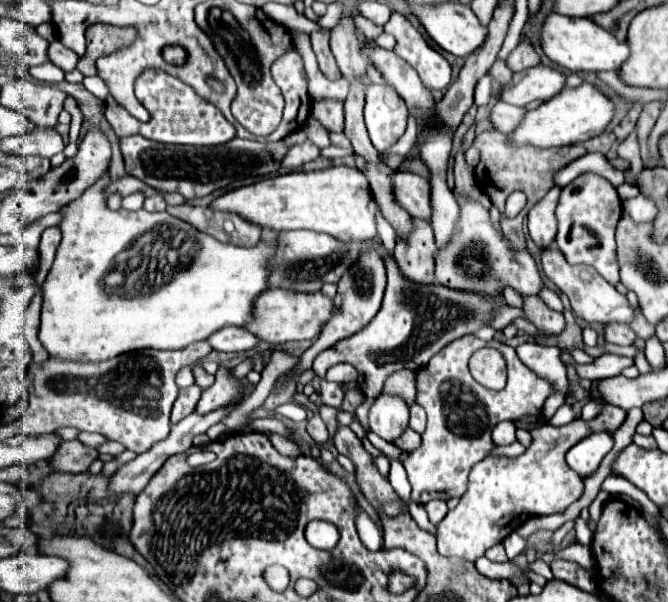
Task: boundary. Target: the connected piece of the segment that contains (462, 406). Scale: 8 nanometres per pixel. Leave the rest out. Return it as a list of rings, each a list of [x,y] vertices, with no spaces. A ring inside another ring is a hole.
[[[464,335],[450,345],[446,345],[430,363],[416,373],[418,381],[418,403],[428,413],[428,425],[422,433],[422,443],[418,449],[410,451],[404,459],[404,469],[412,485],[412,503],[428,503],[432,499],[462,497],[468,489],[470,469],[486,459],[496,447],[492,441],[492,429],[498,421],[518,421],[522,417],[538,417],[542,413],[544,401],[554,393],[554,387],[548,385],[542,377],[528,371],[528,367],[518,359],[516,351],[510,345],[504,345],[496,339],[480,341],[472,335]],[[482,347],[496,347],[504,351],[508,365],[508,385],[504,391],[490,391],[480,387],[468,371],[468,359],[474,351]]]

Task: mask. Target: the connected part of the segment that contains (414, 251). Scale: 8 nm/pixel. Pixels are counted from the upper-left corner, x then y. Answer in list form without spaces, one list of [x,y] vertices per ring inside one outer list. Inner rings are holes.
[[[414,219],[414,231],[408,241],[396,241],[394,259],[404,279],[416,285],[434,283],[434,255],[438,247],[430,223]]]

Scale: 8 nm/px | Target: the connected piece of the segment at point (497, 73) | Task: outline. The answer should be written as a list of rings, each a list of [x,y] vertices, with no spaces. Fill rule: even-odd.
[[[496,61],[494,63],[494,67],[490,69],[490,75],[492,75],[492,83],[494,83],[494,87],[504,87],[504,85],[508,85],[508,81],[512,81],[512,71],[506,67],[506,63],[504,61]]]

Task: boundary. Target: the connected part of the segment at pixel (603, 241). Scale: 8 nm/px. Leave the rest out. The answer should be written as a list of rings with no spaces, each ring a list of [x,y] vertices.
[[[582,173],[560,193],[560,201],[556,207],[556,219],[558,219],[556,249],[562,251],[562,255],[570,265],[578,263],[590,265],[606,281],[616,285],[620,267],[616,261],[614,231],[622,217],[622,211],[622,203],[610,181],[606,181],[596,173]]]

